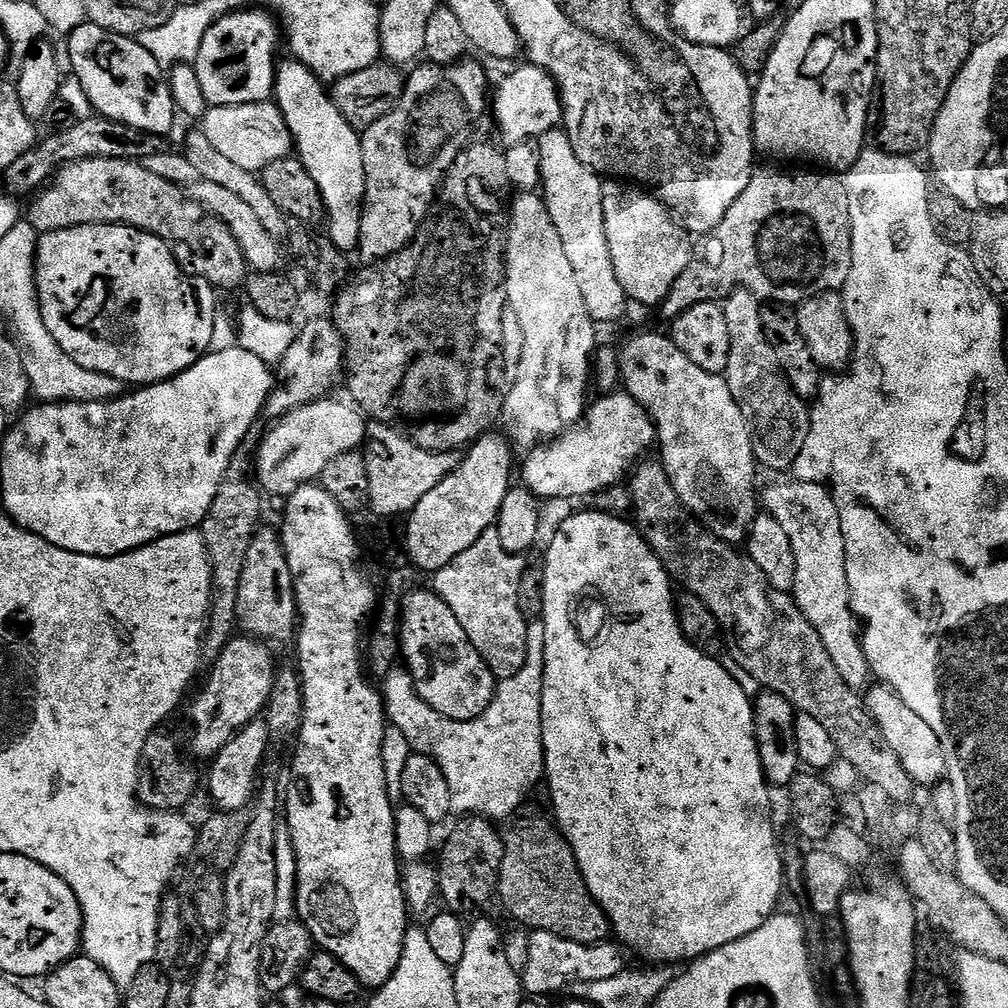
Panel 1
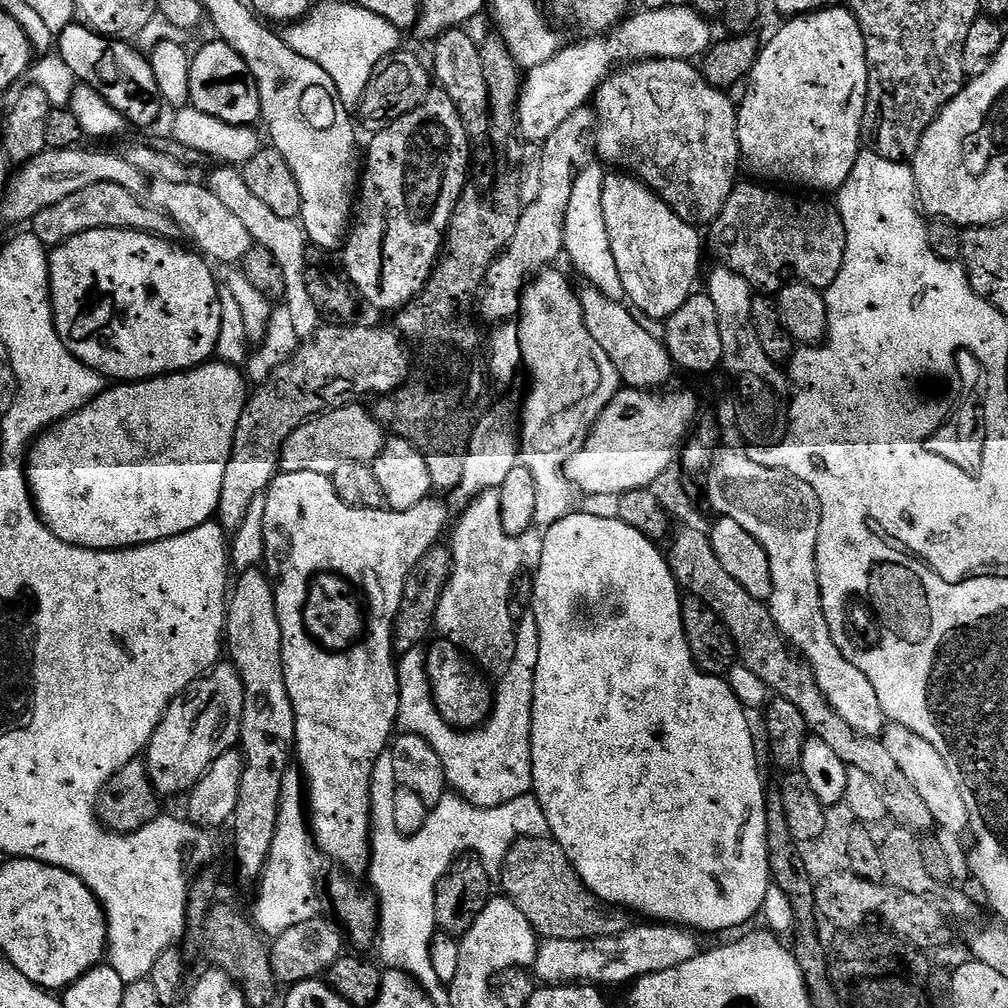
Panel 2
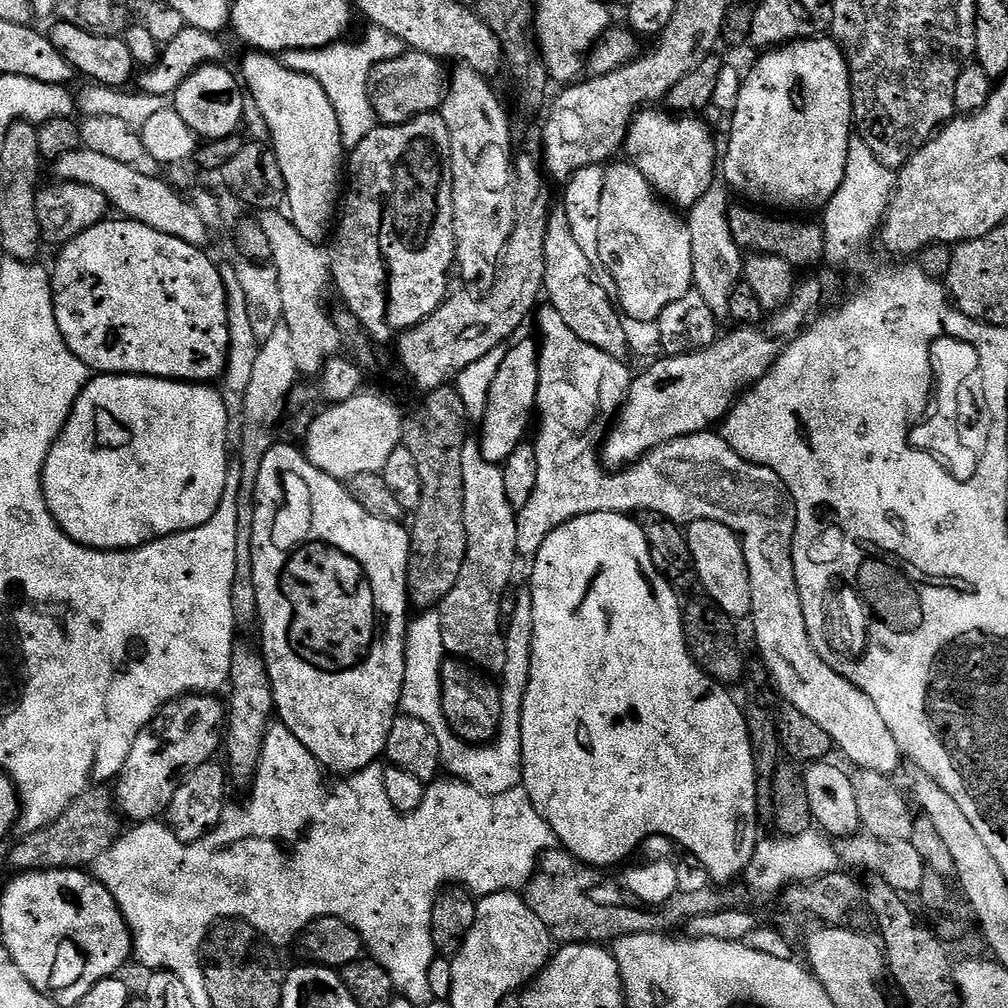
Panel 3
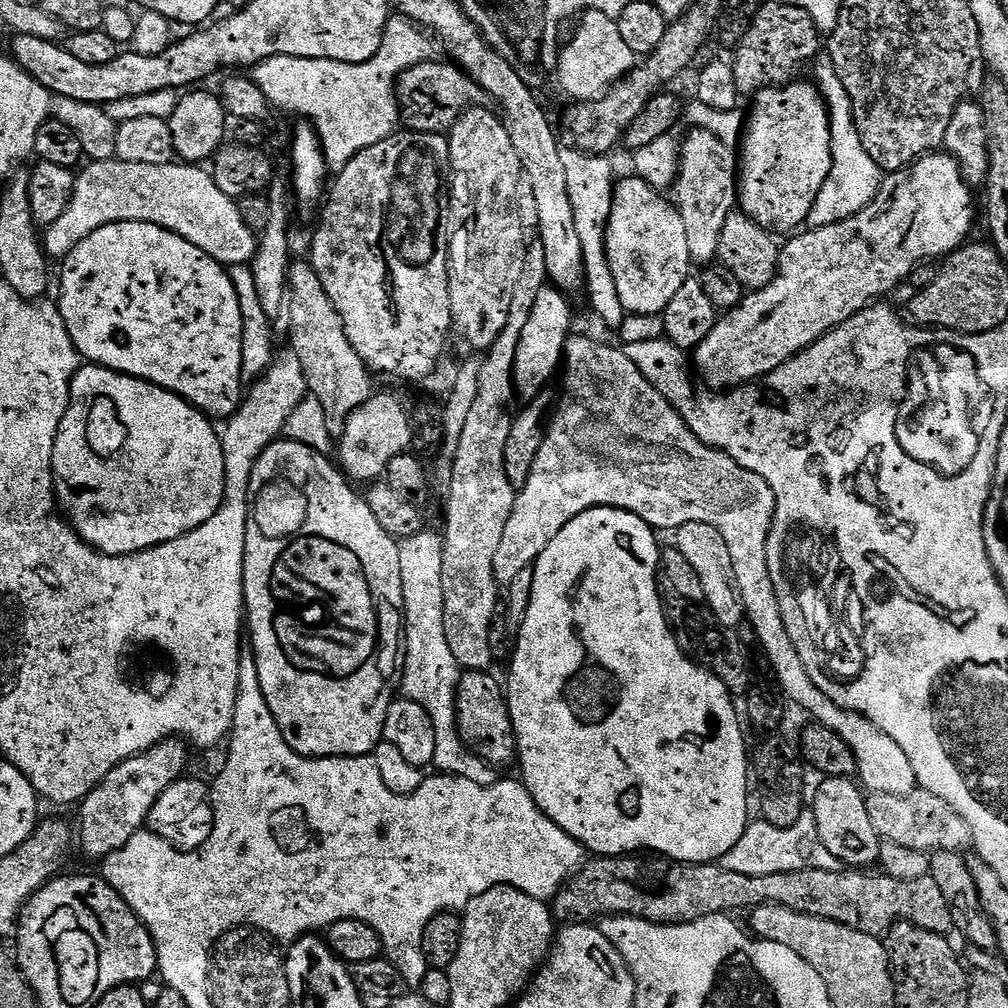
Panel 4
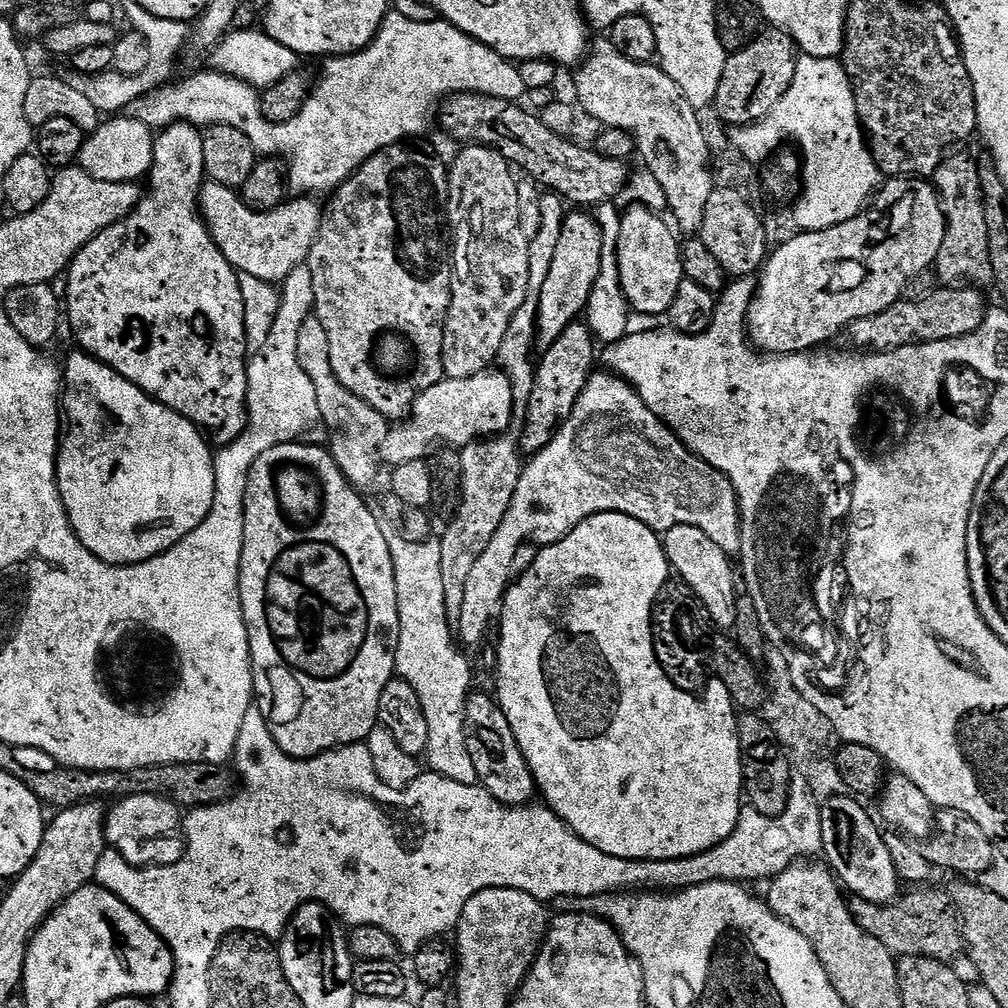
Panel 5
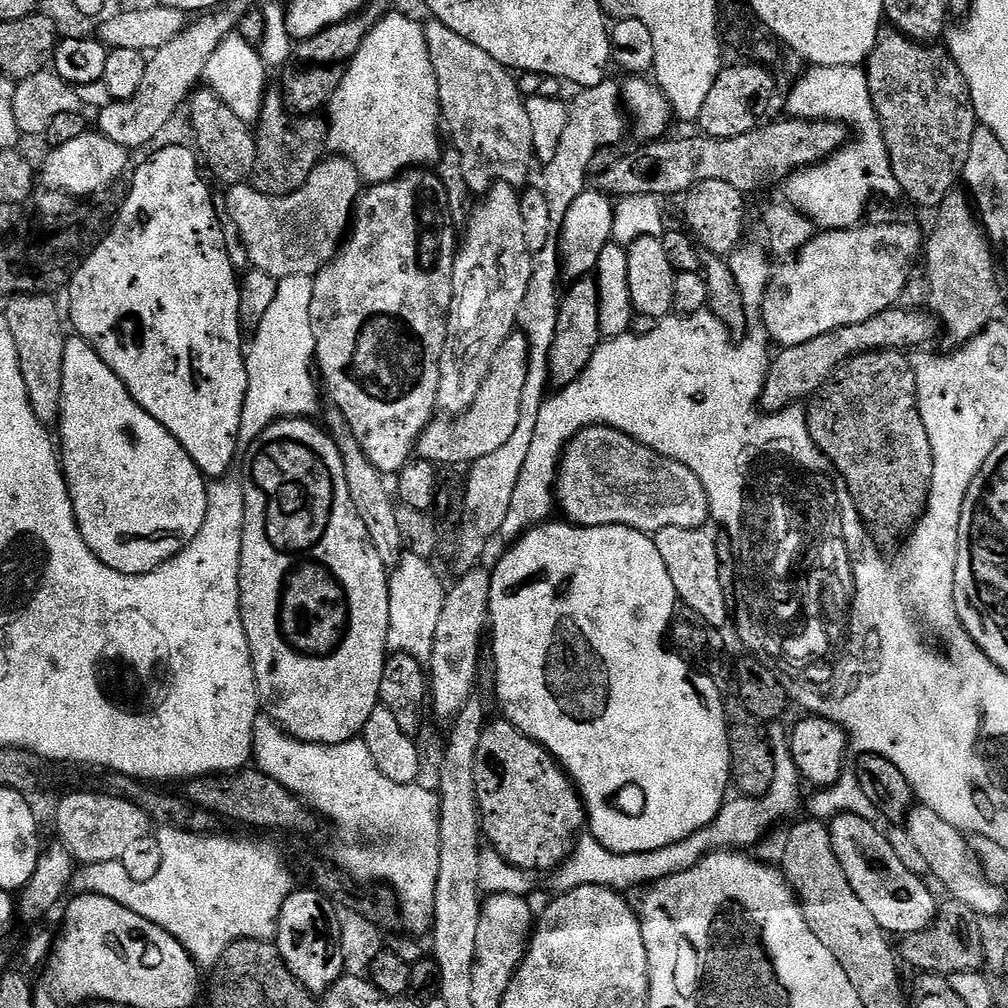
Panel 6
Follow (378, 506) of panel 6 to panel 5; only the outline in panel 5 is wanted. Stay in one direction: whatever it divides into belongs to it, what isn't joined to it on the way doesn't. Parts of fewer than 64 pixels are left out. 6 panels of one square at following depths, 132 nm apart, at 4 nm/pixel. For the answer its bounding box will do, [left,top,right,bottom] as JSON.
[298,315,390,490]

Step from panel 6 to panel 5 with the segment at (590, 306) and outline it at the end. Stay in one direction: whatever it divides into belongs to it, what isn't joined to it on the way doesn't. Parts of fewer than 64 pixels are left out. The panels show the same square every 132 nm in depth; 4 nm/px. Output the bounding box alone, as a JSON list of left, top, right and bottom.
[518,322,598,458]

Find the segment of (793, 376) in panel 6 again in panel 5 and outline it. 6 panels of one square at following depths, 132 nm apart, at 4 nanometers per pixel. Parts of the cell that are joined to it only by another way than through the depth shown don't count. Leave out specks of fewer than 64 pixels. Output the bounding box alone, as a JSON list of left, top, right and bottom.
[846,287,986,352]

